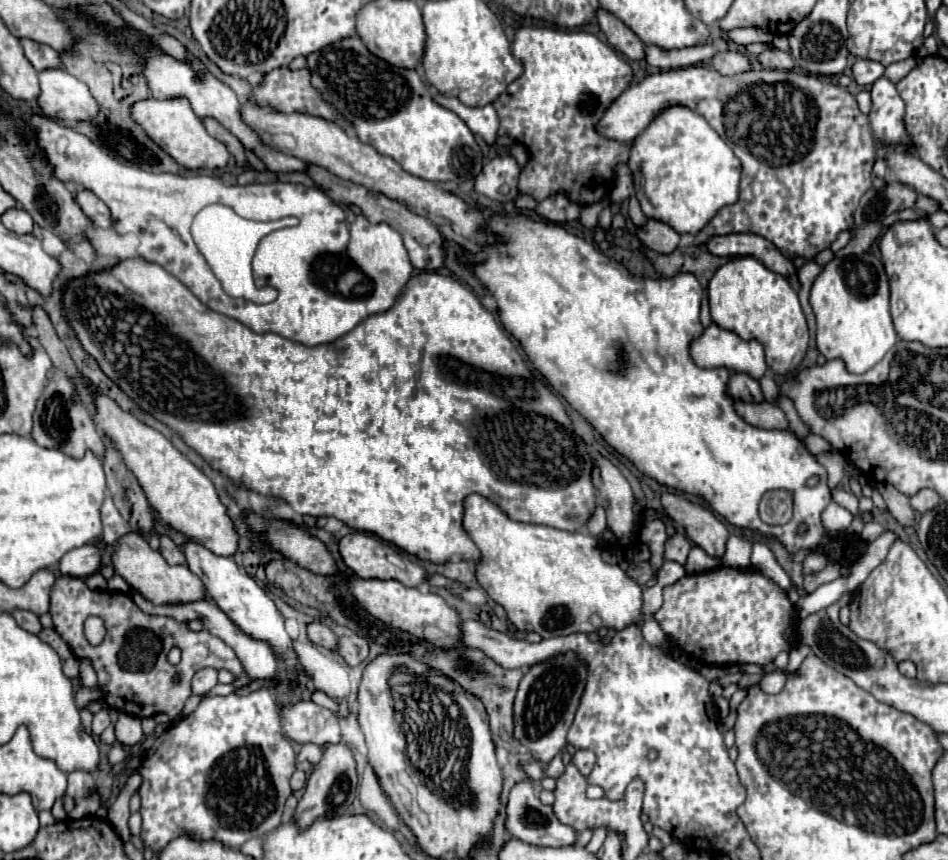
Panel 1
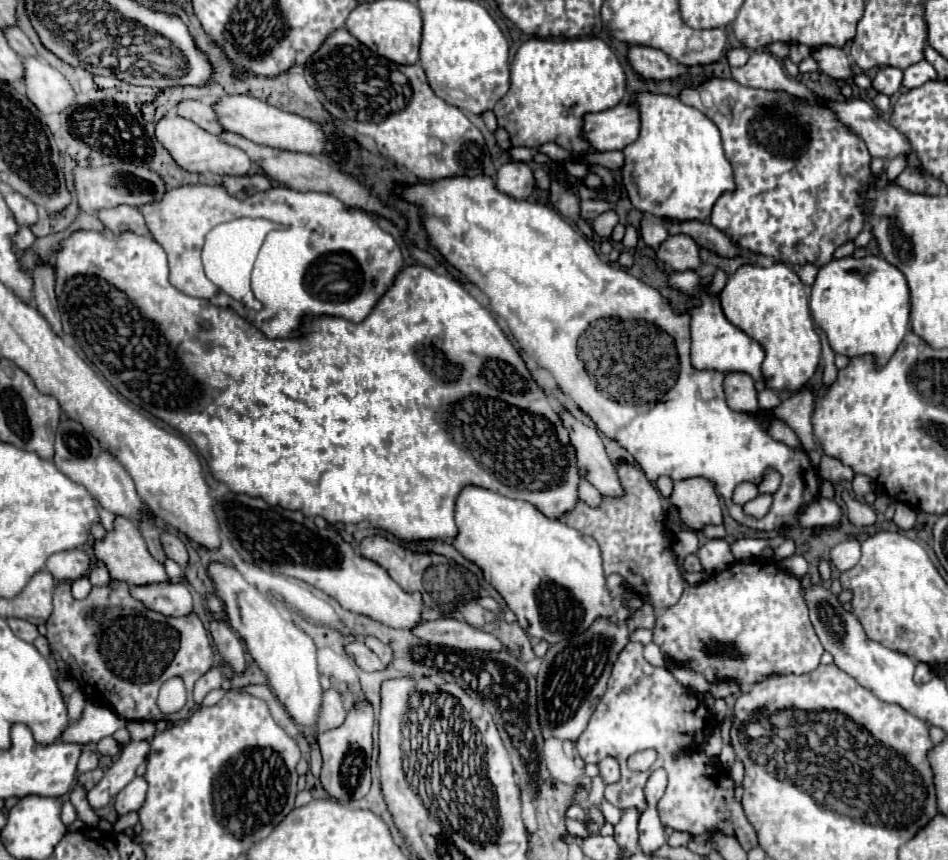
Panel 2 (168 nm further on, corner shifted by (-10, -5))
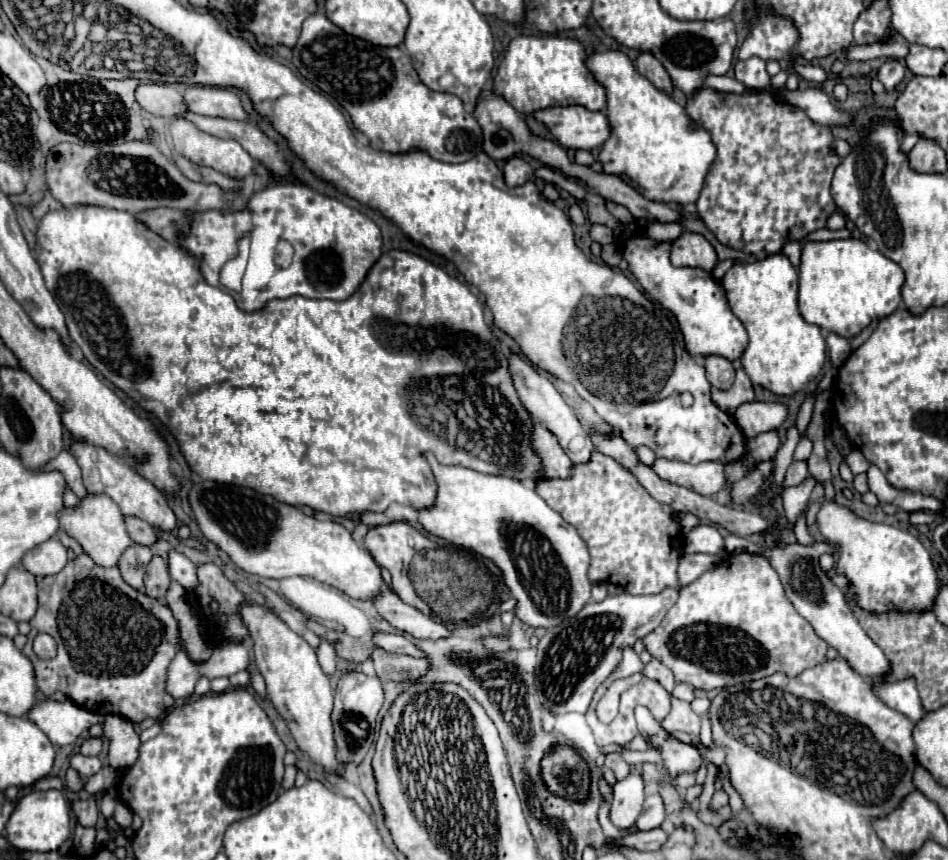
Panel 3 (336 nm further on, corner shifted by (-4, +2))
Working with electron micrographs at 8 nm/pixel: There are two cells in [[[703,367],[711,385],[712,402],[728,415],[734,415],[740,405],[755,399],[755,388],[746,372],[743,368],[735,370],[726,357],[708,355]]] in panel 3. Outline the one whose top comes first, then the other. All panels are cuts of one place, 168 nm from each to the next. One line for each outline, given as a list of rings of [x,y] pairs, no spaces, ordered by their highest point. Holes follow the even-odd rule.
[[[708,355],[704,359],[703,367],[711,388],[724,390],[732,386],[735,380],[735,369],[732,362],[726,357]]]
[[[743,368],[735,370],[735,380],[729,389],[711,388],[712,402],[728,415],[734,415],[743,403],[753,402],[755,388]]]

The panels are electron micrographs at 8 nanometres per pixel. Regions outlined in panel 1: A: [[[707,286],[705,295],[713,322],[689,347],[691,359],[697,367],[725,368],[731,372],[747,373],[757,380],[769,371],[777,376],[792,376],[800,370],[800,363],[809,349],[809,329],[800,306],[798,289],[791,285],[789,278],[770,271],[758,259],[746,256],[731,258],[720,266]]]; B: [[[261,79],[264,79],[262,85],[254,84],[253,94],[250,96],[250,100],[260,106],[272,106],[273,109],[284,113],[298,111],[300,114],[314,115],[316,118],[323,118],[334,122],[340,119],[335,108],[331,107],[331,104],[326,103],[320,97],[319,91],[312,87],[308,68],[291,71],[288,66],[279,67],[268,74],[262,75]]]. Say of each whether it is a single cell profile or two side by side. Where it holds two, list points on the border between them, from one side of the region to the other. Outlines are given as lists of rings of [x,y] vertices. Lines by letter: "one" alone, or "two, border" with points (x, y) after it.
A: two, border (712, 322), (735, 332), (742, 338), (757, 340), (761, 344), (764, 360), (769, 370)
B: one

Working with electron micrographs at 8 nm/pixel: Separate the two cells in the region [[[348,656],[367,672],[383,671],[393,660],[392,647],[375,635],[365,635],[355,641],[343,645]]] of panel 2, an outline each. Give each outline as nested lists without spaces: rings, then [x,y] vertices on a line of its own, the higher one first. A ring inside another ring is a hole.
[[[365,635],[362,636],[361,639],[364,645],[368,647],[370,651],[374,652],[374,655],[378,656],[378,659],[380,659],[384,665],[387,665],[393,660],[392,647],[384,640],[375,637],[375,635]]]
[[[356,638],[355,641],[345,643],[343,645],[348,656],[351,656],[352,660],[358,664],[357,666],[367,672],[379,672],[383,671],[387,666],[382,663],[378,656],[374,655],[374,652],[370,651],[366,647],[360,638]]]

